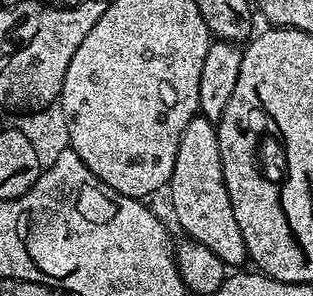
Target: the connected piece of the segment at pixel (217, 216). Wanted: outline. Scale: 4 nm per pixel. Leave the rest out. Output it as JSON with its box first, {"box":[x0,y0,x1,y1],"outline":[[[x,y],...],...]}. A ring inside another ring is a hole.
{"box":[167,116,247,267],"outline":[[[196,116],[187,123],[181,136],[179,151],[175,155],[175,171],[167,186],[173,213],[181,224],[184,236],[198,241],[211,255],[215,255],[226,267],[241,267],[246,264],[247,254],[243,235],[235,223],[231,199],[223,179],[223,167],[217,142],[217,126],[206,117]],[[237,265],[237,266],[233,266]]]}

